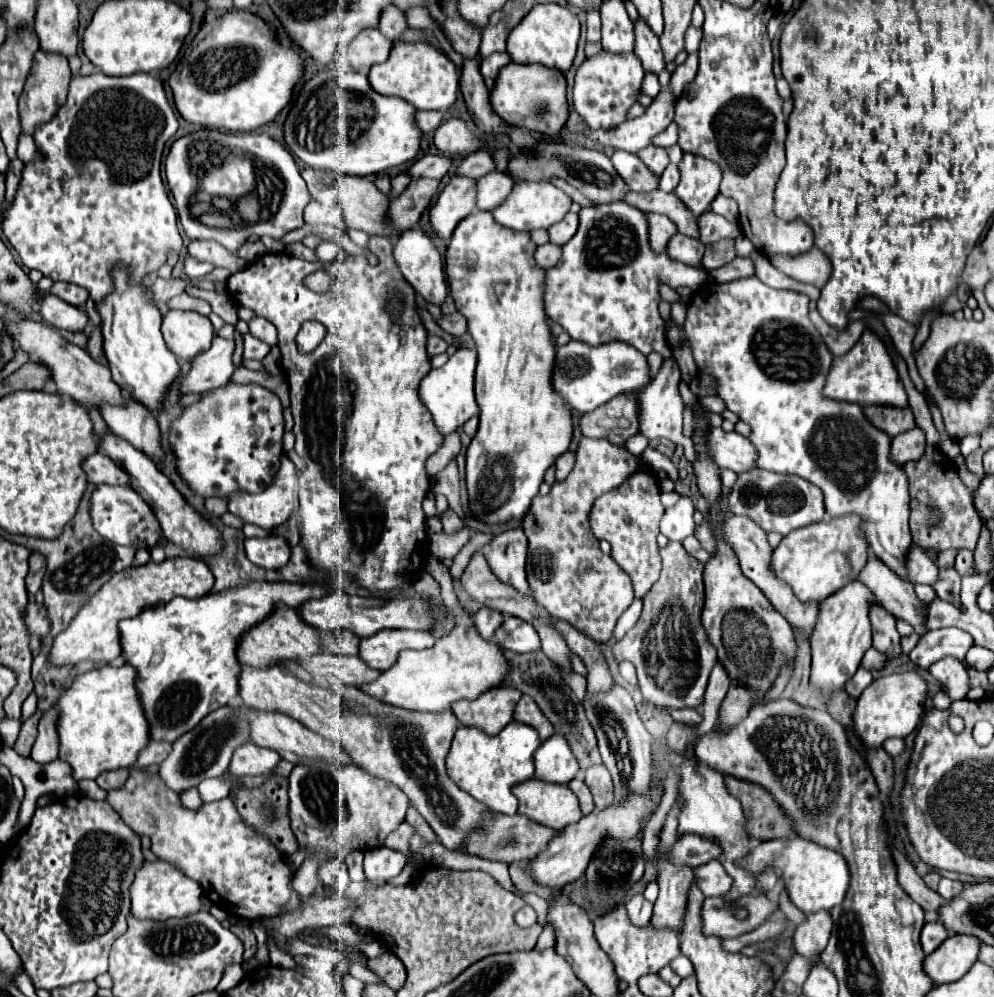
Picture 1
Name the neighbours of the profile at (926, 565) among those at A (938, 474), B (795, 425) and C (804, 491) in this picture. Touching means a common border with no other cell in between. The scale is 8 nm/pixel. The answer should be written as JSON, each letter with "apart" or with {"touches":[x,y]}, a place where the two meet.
{"A":{"touches":[920,545]},"B":{"touches":[904,559]},"C":"apart"}

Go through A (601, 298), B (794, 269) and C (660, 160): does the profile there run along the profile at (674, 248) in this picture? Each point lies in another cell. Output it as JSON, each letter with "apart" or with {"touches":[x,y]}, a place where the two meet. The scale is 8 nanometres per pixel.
{"A":{"touches":[681,261]},"B":"apart","C":"apart"}

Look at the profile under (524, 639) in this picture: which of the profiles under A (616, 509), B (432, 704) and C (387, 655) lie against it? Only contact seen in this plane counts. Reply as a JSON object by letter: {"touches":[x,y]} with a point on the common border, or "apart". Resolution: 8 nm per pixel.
{"A":"apart","B":{"touches":[497,644]},"C":"apart"}

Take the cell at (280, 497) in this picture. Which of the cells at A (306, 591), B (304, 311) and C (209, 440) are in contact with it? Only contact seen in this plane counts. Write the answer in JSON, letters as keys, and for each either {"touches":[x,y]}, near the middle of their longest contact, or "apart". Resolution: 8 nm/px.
{"A":"apart","B":{"touches":[297,496]},"C":{"touches":[265,487]}}

